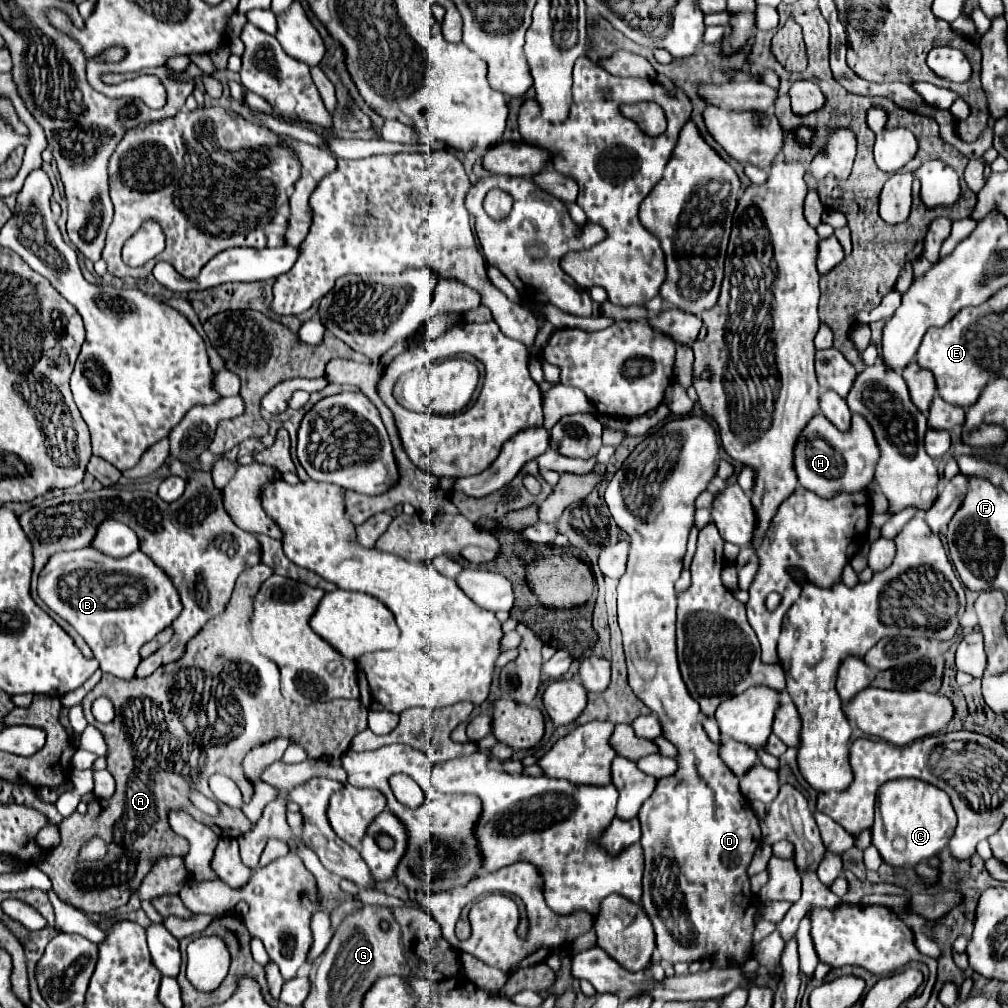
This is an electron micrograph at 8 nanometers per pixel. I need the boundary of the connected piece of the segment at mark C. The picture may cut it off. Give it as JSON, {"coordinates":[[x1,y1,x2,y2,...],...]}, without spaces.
{"coordinates":[[919,779,887,781,879,789,879,807,875,806,872,844,891,867,915,867,919,861,939,855,953,837,957,825,949,795]]}

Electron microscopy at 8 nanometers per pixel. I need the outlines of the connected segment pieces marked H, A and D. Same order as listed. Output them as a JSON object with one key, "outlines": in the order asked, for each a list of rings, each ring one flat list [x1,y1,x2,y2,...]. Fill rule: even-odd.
{"outlines":[[[817,413,801,431,801,437,793,449,793,465,799,483,827,499,843,491,855,493,857,489,865,489,873,481,877,461,879,449,873,431,861,415,853,415,851,427,847,431,839,431,825,415]],[[265,563,245,569,237,579,237,585,235,585,235,591,233,591,233,597,231,597,227,609,221,613,221,617,211,619,187,643,185,655,179,661,159,667,151,677,145,677,145,679,135,677,133,681,123,681,123,679,117,679,117,677,105,673,101,677,101,681,95,685,95,689,85,695,85,699,83,699,85,719,91,725,97,725,101,729,101,733,105,735,105,741,109,745,107,769,117,781,117,791,109,799,109,813,105,813,107,801,103,799,103,801,89,803,87,815,73,813,73,817,63,819,59,823,61,845,57,845,53,851,49,851,43,857,41,863,37,863,39,869,51,879,53,891,61,901,73,905,75,909,79,909,83,913,109,913,111,909,125,905,131,899,131,895,137,893,141,881,147,877,147,873,151,871,153,861,157,861,157,857,171,857,171,855,187,853,187,841,179,835,173,835,173,839,171,839,173,843,165,843,165,835,171,833,169,813,173,809,185,809,193,819,211,827,219,837,239,837,245,831,249,831,251,823,249,823,249,819,245,819,245,813,241,809,219,803,221,813,217,817,211,817,211,815,205,815,199,809,195,809,189,801,191,789,197,789,205,797,215,799,207,781,213,773,223,773,237,783,237,787,243,793,243,803,249,803,253,797,253,785,251,785,251,781,245,779,243,767,241,767,243,757,247,755,249,749,269,743,277,737,285,737,289,741,299,743,307,751,309,759,335,757,335,755,341,757,349,749,351,737,367,727,367,709,357,699,333,699,327,703,315,703,311,707,301,709,301,705,291,703,281,695,279,667,271,659,261,655,257,649,253,649,251,641,249,641,249,637,251,637,249,635,251,633,249,619,253,613,253,597,257,595,261,583,267,581,271,575,273,575,273,569],[101,695,109,697,117,711,117,717,109,725,97,723,95,717,91,715,91,703],[199,709,205,709,205,715,207,715,205,725,201,729,197,729,197,721,195,721],[189,733,197,735,199,743,209,743,209,745,195,743,189,737],[77,825,89,825,89,829,75,831],[93,835,99,835,105,839,105,843,109,847,107,857,97,861,95,865,77,865,79,847,83,845,83,841,87,841]],[[705,415,671,419,649,433,633,449,633,453,609,481,605,489,605,501,617,525,631,537,627,571,617,587,617,611,627,655,629,685,633,687,633,693,659,717,665,739,669,739,679,749,677,773,659,779,655,793,649,797,649,801,643,803,639,811,643,831,641,845,645,851,641,905,655,927,657,951,663,961,673,965,677,961,693,963,707,959,713,967,725,969,731,965,741,967,751,957,751,935,755,929,757,913,745,913,745,909,755,901,747,867,761,843,761,827,759,817,751,809,751,803,739,791,739,777,733,775,733,771,727,769,727,765,721,761,717,753,719,745,707,737,699,721,699,705,685,689,675,651,675,581,681,575,687,537,695,523,695,499,715,477,719,451,721,445,717,429]]]}

